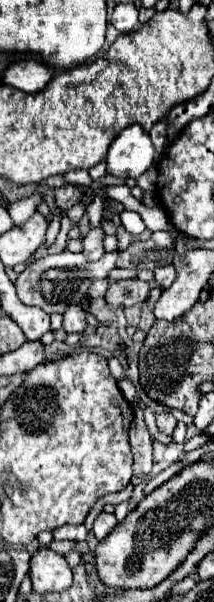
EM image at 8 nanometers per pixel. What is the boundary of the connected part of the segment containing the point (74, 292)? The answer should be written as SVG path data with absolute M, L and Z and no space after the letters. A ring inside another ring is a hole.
M120 250L106 252L98 262L88 262L82 254L72 252L60 252L60 254L48 254L36 262L32 262L24 272L18 274L16 290L18 298L28 306L38 306L44 312L64 312L70 304L80 304L82 296L88 294L88 286L92 280L106 278L112 268L116 268Z

